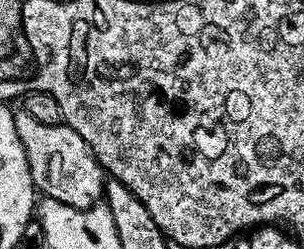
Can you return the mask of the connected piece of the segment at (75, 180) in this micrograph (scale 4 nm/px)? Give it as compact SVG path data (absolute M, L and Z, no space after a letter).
M25 113L17 119L17 124L20 150L35 187L47 198L59 199L69 206L89 207L94 198L90 185L97 180L100 167L83 138L71 126L44 124Z

